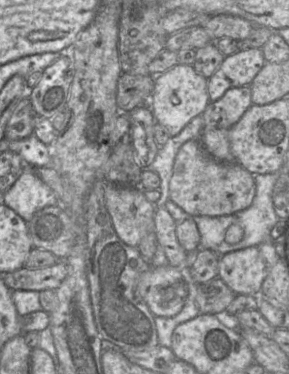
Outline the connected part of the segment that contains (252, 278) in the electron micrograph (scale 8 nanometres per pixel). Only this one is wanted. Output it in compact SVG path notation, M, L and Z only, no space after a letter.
M258 246L220 255L218 277L235 294L259 296L266 275L267 264Z

